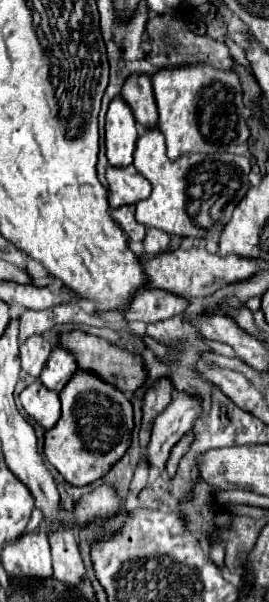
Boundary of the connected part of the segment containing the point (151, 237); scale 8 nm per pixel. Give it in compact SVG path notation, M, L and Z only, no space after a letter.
M148 229L146 231L146 239L144 239L146 253L152 253L152 255L164 253L168 249L168 243L170 243L168 233L162 233L160 229Z

